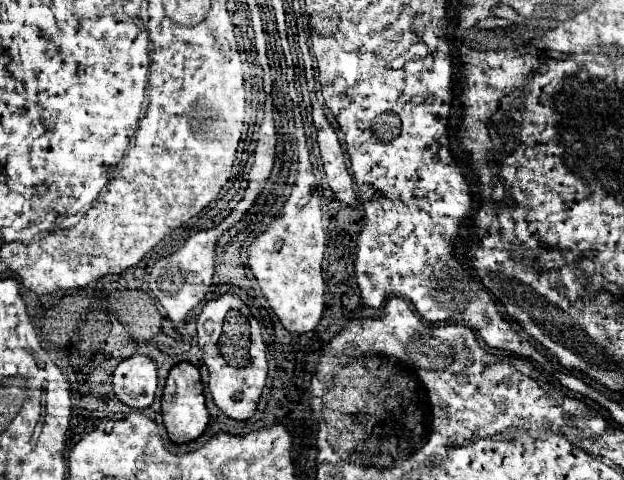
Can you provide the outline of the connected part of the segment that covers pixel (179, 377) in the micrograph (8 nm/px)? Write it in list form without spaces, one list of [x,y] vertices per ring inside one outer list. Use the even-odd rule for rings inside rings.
[[[179,363],[169,371],[167,377],[167,387],[163,387],[163,397],[161,397],[161,405],[163,405],[163,423],[167,427],[169,439],[175,443],[189,443],[193,439],[197,439],[207,423],[209,423],[209,413],[205,407],[205,397],[203,397],[203,383],[201,383],[201,375],[197,371],[197,367],[193,363]]]

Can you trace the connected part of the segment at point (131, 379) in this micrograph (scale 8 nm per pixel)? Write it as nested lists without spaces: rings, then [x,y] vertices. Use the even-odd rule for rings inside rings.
[[[147,355],[123,359],[113,371],[113,393],[129,407],[149,407],[157,391],[157,363]]]

